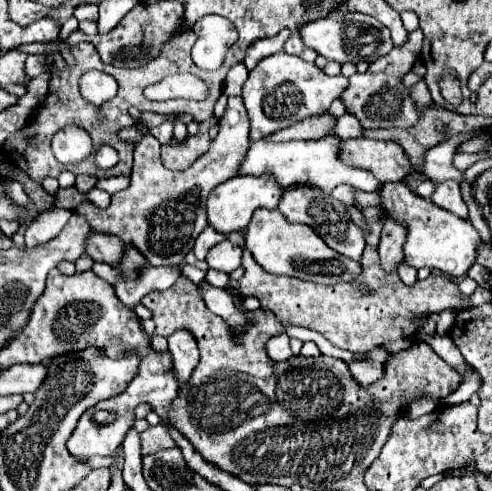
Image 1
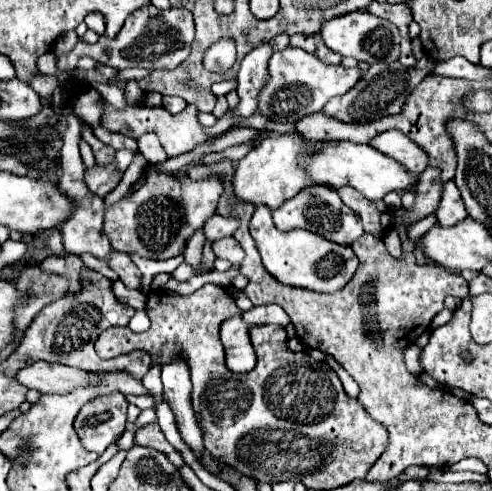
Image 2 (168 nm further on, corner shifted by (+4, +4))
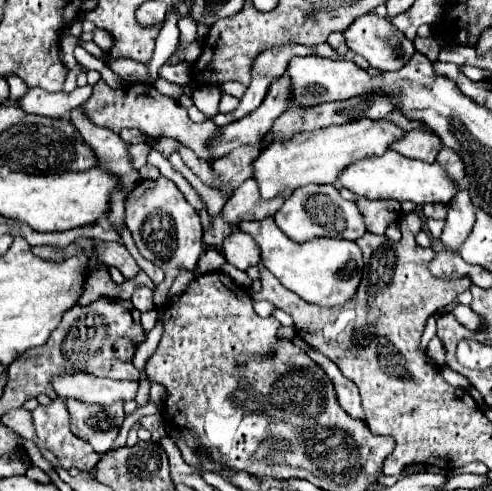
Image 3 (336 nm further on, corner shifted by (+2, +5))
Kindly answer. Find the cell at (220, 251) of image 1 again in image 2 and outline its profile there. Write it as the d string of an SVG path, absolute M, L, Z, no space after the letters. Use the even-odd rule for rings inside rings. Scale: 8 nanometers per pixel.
M234 237L218 239L218 241L214 241L212 247L214 247L216 257L226 259L226 261L230 261L232 265L240 265L242 259L244 259L244 249L240 247L240 243L238 243Z

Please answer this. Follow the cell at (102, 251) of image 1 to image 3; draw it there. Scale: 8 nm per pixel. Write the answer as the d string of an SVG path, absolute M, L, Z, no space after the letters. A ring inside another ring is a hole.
M138 286L132 294L132 304L136 310L140 312L146 312L146 310L152 310L154 308L154 302L152 302L152 290L146 288L146 286Z

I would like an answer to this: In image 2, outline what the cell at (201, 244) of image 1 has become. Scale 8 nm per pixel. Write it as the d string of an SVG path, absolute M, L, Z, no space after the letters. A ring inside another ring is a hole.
M214 215L206 221L204 225L204 233L206 233L206 239L210 241L216 241L216 239L222 239L222 237L228 237L232 235L236 229L238 229L238 219L236 217L222 217L222 215Z

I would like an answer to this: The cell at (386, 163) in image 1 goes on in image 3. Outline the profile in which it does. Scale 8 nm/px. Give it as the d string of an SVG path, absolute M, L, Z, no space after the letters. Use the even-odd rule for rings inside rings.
M412 130L412 132L404 134L404 138L390 144L390 148L408 158L416 158L422 162L434 162L436 154L442 148L442 142L430 130Z

